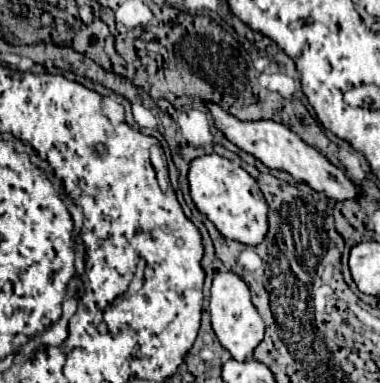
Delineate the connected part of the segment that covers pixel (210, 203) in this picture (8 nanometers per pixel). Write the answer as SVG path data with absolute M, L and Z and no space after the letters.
M216 153L198 157L190 165L188 183L198 211L204 213L226 239L240 241L244 245L260 245L266 239L268 203L256 179L240 165L234 165L230 159L220 157Z

